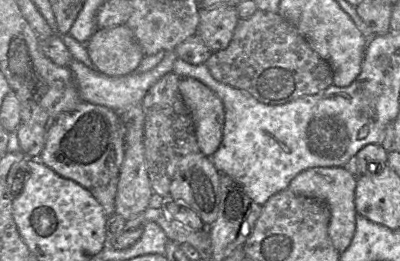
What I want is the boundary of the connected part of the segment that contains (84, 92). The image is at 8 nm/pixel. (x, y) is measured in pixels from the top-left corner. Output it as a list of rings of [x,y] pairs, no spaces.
[[[166,51],[163,59],[153,69],[143,73],[132,72],[124,76],[105,75],[77,60],[72,60],[68,67],[74,75],[79,95],[83,101],[103,105],[117,112],[123,112],[127,108],[142,103],[150,88],[165,74],[173,72],[174,62],[177,58],[174,51]]]

